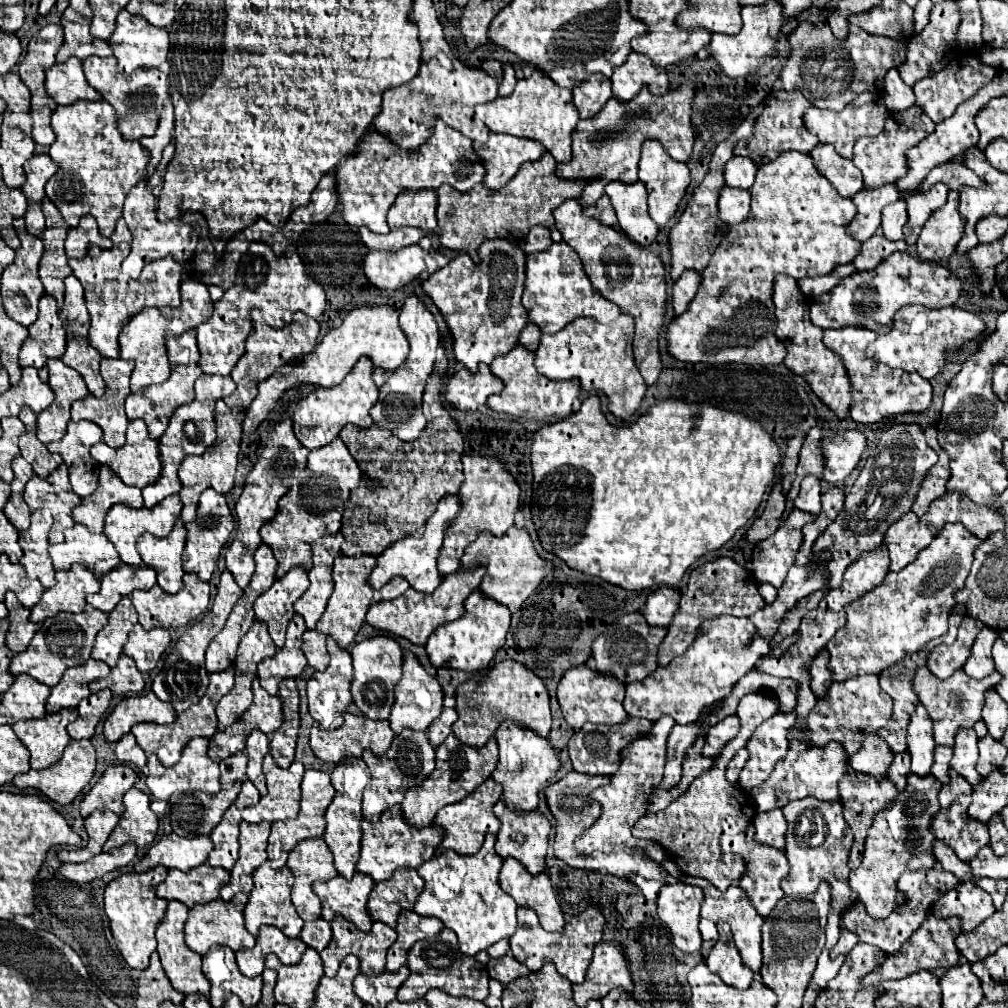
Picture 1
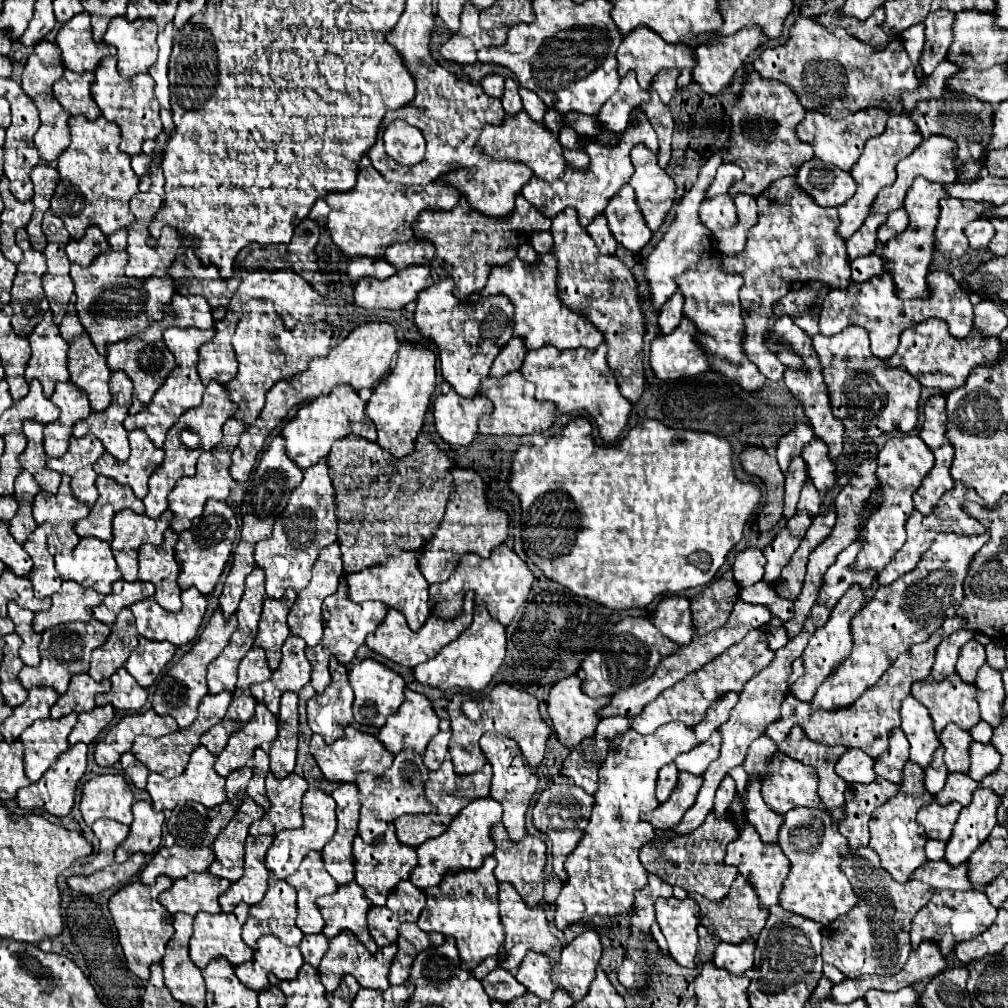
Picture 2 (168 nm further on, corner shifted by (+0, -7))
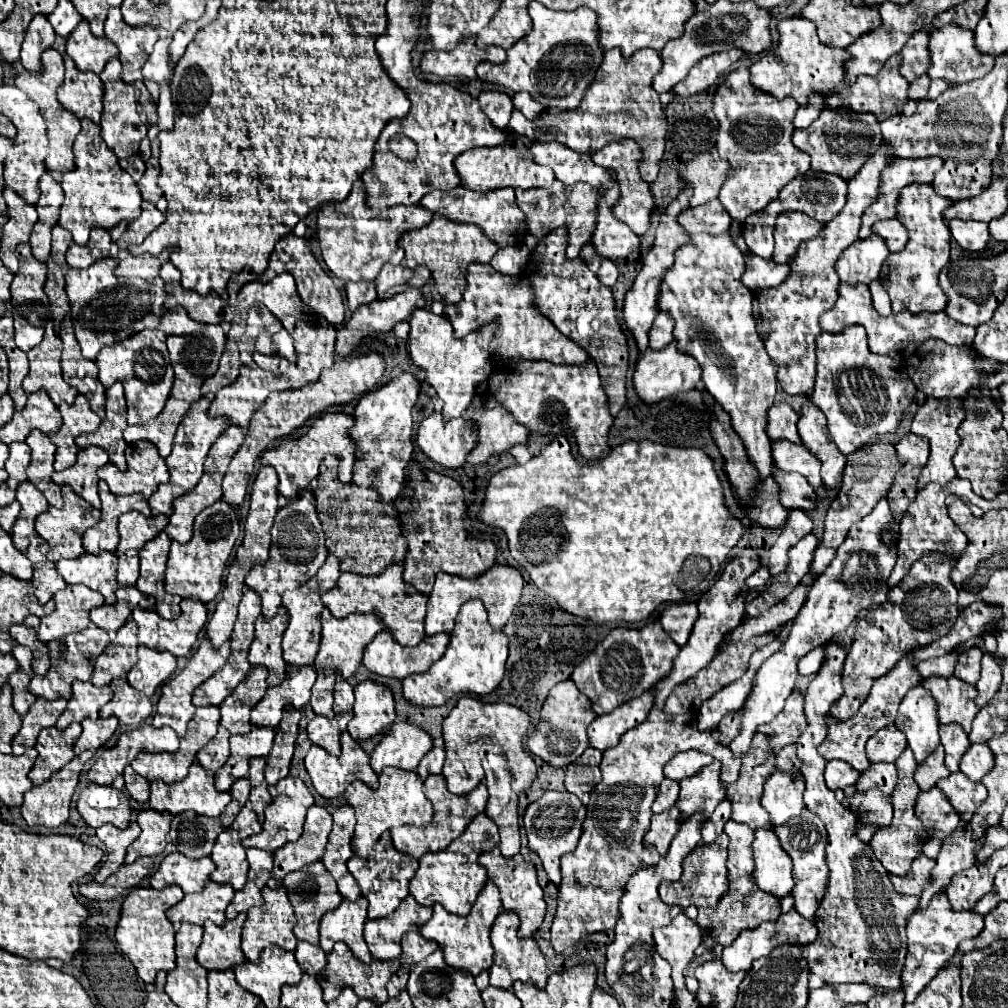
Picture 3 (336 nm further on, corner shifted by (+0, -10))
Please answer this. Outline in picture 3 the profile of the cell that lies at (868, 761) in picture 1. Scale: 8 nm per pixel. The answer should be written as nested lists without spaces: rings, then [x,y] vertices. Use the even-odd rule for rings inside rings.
[[[834,759],[826,763],[826,785],[836,791],[836,789],[846,789],[852,787],[858,779],[860,779],[860,771],[854,771],[854,767],[850,767],[846,761]]]

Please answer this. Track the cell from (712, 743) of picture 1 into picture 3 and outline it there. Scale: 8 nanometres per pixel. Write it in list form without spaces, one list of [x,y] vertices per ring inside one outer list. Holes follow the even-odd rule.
[[[686,751],[686,753],[678,753],[674,755],[666,767],[664,767],[664,775],[670,777],[670,779],[686,779],[686,777],[692,777],[696,775],[706,763],[712,763],[714,757],[710,755],[704,755],[700,751]]]

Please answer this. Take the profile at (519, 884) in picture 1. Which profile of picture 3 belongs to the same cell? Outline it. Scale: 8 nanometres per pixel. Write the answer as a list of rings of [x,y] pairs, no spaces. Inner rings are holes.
[[[502,911],[492,925],[492,947],[494,965],[490,967],[490,985],[508,989],[514,981],[532,981],[536,987],[546,987],[550,971],[546,967],[546,957],[540,951],[534,937],[518,937],[518,915],[514,911]]]

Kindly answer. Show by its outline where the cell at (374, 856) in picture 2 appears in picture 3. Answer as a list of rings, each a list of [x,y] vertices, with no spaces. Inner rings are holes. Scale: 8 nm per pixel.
[[[390,845],[388,849],[384,849],[382,859],[352,855],[350,861],[348,861],[348,869],[354,875],[354,879],[358,881],[362,895],[370,901],[368,917],[380,919],[380,917],[388,917],[390,913],[394,913],[398,903],[408,895],[408,881],[414,877],[416,869],[418,869],[418,859],[410,859],[408,855],[402,855],[400,851],[396,851]]]

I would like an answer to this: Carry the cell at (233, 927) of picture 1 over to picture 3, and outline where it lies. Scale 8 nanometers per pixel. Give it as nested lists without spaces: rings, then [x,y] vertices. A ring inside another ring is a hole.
[[[246,913],[238,915],[232,921],[226,921],[222,927],[206,921],[204,937],[196,953],[196,961],[212,971],[212,969],[232,969],[234,965],[246,961],[240,949],[240,931],[244,925]]]

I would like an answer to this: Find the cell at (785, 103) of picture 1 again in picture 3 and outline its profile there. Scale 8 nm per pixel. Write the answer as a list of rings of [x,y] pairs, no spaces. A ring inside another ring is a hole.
[[[746,67],[732,71],[716,89],[714,115],[720,123],[716,149],[720,157],[732,165],[718,199],[732,219],[744,223],[748,215],[762,211],[762,207],[776,199],[780,189],[790,179],[804,175],[810,169],[810,155],[798,151],[798,147],[794,147],[792,143],[792,121],[798,107],[800,105],[790,97],[778,99],[770,93],[758,91],[752,85]]]

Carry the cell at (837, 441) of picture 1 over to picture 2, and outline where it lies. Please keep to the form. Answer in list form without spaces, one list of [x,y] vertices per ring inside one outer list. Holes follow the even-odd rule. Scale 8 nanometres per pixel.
[[[812,440],[804,450],[802,458],[808,468],[808,476],[818,492],[826,492],[836,486],[836,466],[828,458],[828,448],[822,440]]]

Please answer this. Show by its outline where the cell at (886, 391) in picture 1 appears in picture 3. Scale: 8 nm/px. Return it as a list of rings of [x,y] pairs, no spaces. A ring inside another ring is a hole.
[[[852,325],[836,335],[822,333],[816,339],[816,357],[818,377],[812,397],[820,411],[828,417],[830,437],[844,455],[850,455],[862,445],[870,443],[872,437],[892,433],[900,427],[906,409],[914,401],[916,387],[896,369],[902,365],[888,357],[878,357],[868,349],[866,331],[862,327]],[[868,363],[872,365],[866,369]],[[856,367],[862,369],[858,379]]]

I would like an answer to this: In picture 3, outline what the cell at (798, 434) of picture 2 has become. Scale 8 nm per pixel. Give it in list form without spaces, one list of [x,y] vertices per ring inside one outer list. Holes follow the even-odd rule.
[[[776,403],[768,411],[766,433],[772,441],[786,439],[792,443],[802,443],[800,435],[796,431],[796,423],[798,423],[798,413],[786,403]]]

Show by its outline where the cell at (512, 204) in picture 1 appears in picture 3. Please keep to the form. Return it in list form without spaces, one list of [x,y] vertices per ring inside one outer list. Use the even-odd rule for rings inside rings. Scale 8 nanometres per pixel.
[[[436,215],[422,229],[406,231],[400,237],[398,245],[406,251],[404,265],[418,267],[424,263],[430,267],[436,287],[446,303],[458,303],[458,299],[462,299],[462,287],[466,285],[466,267],[470,263],[490,263],[500,249],[498,243],[490,243],[490,239],[482,235],[480,227],[470,223],[454,223],[450,219],[442,219],[440,215]]]

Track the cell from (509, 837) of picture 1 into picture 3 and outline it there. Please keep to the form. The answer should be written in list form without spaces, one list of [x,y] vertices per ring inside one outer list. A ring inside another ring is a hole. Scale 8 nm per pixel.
[[[494,847],[494,851],[482,853],[478,863],[486,867],[488,877],[498,885],[502,907],[518,913],[518,917],[520,917],[518,935],[520,937],[532,937],[534,931],[542,925],[542,919],[544,919],[544,913],[546,913],[546,901],[544,901],[542,887],[536,881],[534,863],[524,861],[524,859],[504,859],[504,855],[498,851],[498,847]]]

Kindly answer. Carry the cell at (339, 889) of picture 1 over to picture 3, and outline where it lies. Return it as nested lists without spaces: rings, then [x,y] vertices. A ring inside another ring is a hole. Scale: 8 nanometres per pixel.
[[[360,895],[358,901],[344,899],[334,911],[328,911],[320,923],[320,947],[330,953],[334,943],[344,941],[360,961],[370,963],[372,957],[366,939],[362,939],[364,923],[368,919],[366,909],[368,901]]]

